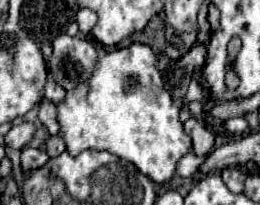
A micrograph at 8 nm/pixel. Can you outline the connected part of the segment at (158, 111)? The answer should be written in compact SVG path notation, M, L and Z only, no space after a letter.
M131 44L121 50L101 52L89 82L69 90L65 102L57 106L57 114L67 152L71 156L79 156L83 150L109 150L115 156L121 156L121 160L129 160L139 172L145 172L145 176L157 184L171 180L179 160L191 150L191 140L179 120L179 106L175 106L171 94L163 86L155 54L149 46L143 44Z

